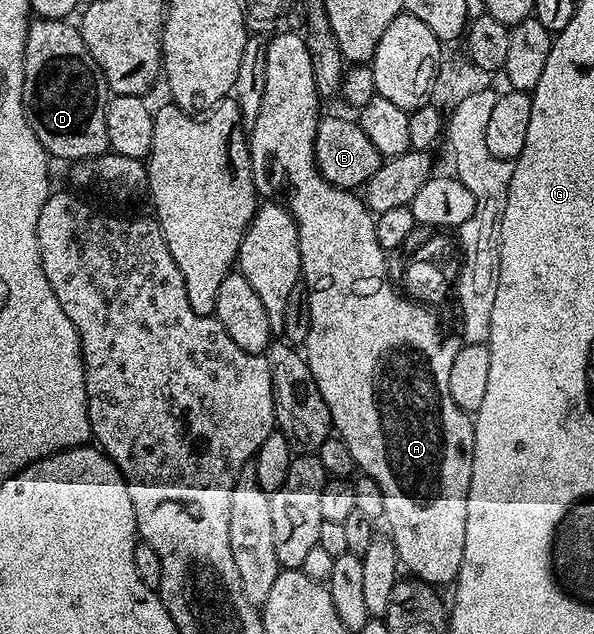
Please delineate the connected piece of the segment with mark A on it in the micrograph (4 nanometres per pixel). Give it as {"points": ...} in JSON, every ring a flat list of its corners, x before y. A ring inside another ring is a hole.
{"points":[[283,30,279,36,269,37,266,45,266,61,268,62,268,82,264,82,264,103,260,105,260,114,248,132,250,150,250,172,254,175,254,188,259,197,273,198,289,208,292,218,298,227,298,249,302,263,301,279,308,290,308,306,310,307,310,325,304,343,304,355,312,370,312,378,316,378,316,386,324,398,330,411,330,423,333,431,352,450,352,458,360,469,361,475,371,476,380,486,384,494,384,524,390,527,388,539,396,546,399,565,406,568,415,580,423,580,425,584,453,585,458,579,460,562,464,558,464,526,468,526,468,490,472,482,472,466,474,465,474,421,471,413,460,410,456,402,452,402,452,394,448,390,448,373,452,371,452,362,460,347,460,340,452,333,442,333,438,329,438,320,429,312,429,307,407,298,399,289,394,289,390,276,386,273,387,253,376,238,375,213,367,207,365,199,357,191,349,188,338,188,328,182,320,174,318,163,314,157,314,139,318,129,320,97,316,90,316,82,312,78,312,58,308,55,305,35,294,30]]}

